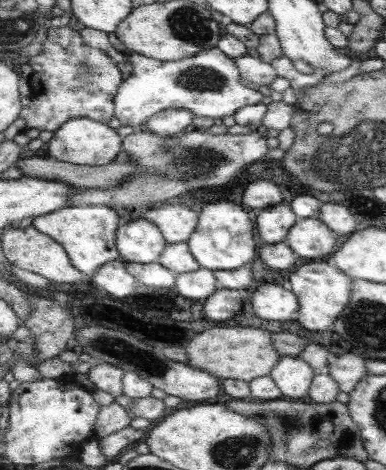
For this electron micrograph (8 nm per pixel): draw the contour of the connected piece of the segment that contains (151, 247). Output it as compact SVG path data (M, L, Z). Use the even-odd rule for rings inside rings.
M144 217L128 225L123 222L117 231L117 247L126 262L158 263L168 245L162 231Z

